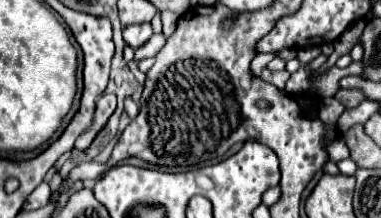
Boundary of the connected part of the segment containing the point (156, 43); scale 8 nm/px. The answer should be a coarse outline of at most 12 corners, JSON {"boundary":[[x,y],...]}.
{"boundary":[[155,34],[143,48],[135,50],[135,62],[151,58],[165,44],[163,34]]}

